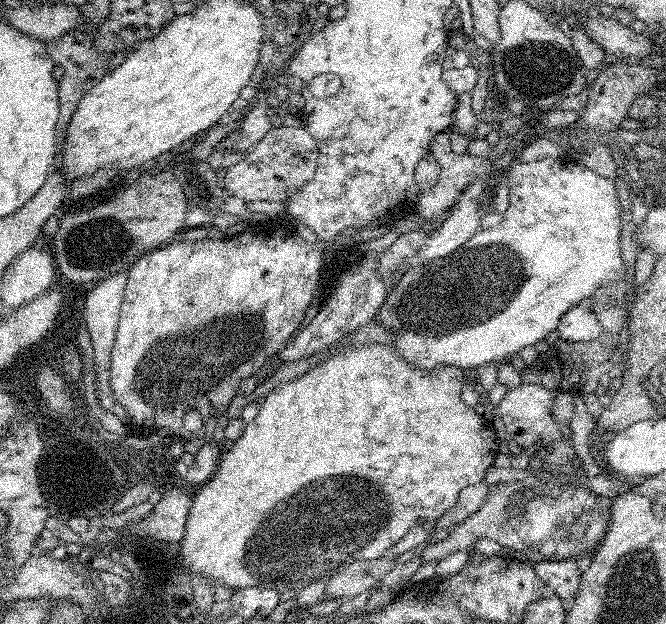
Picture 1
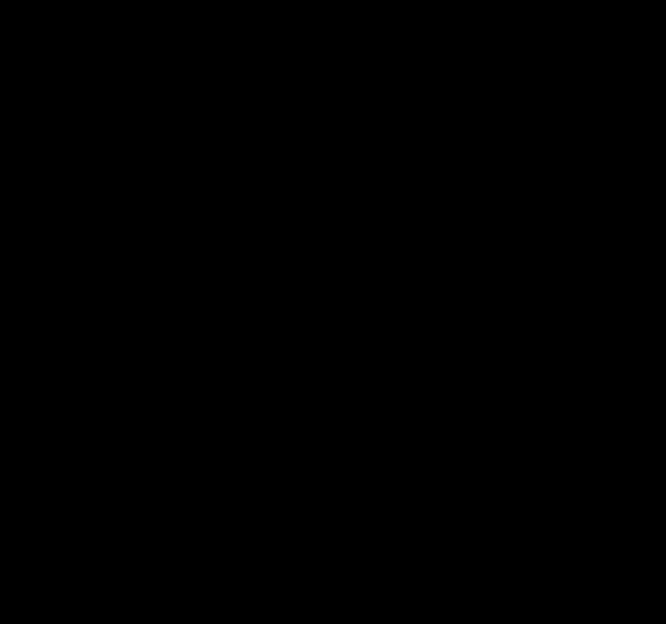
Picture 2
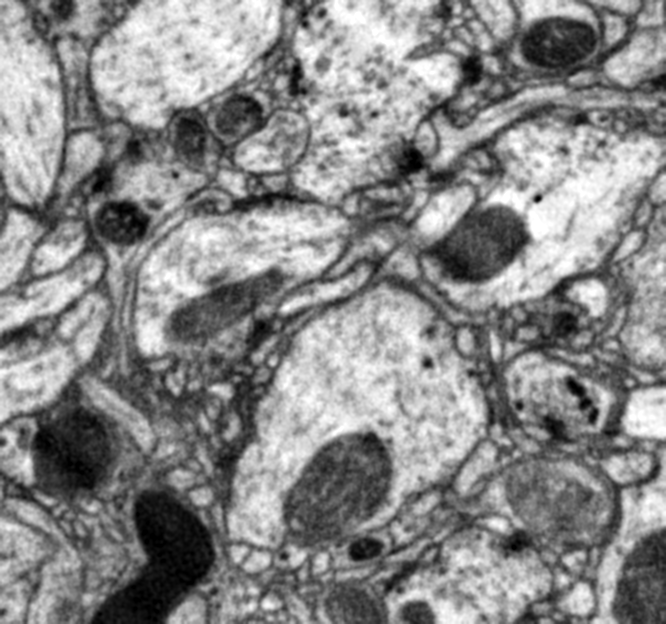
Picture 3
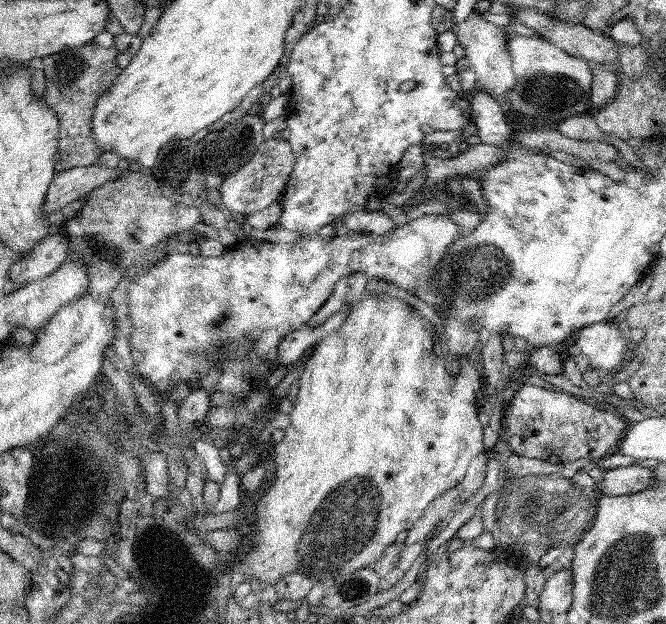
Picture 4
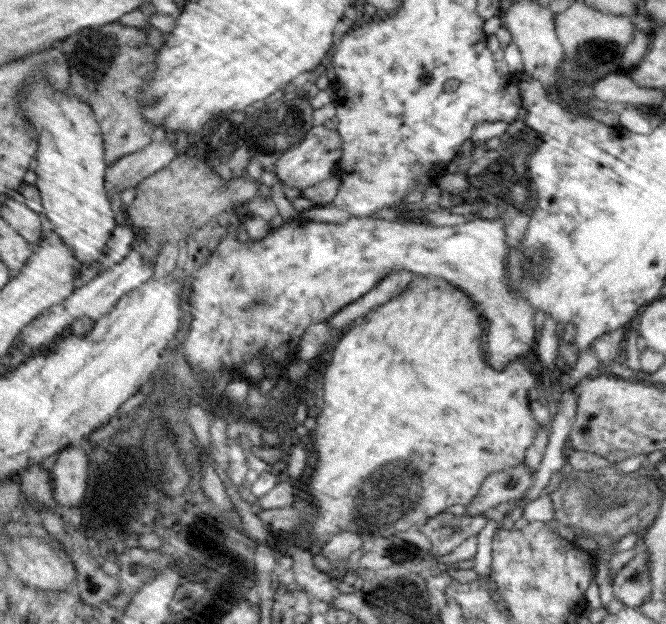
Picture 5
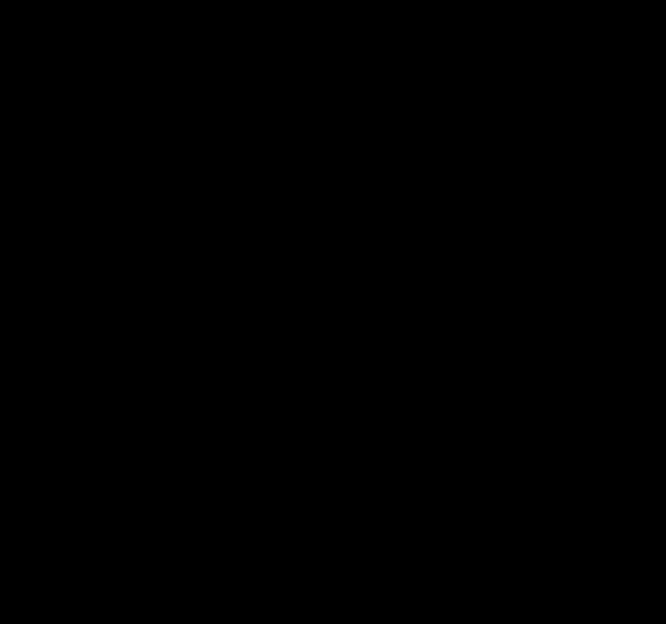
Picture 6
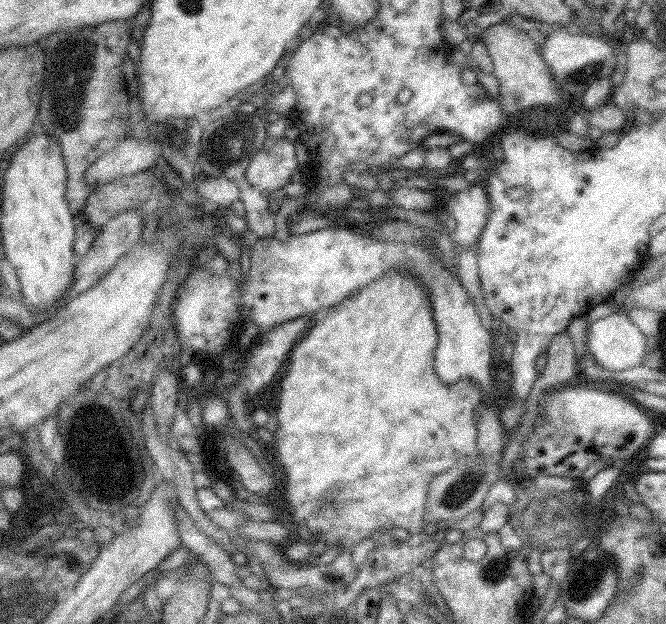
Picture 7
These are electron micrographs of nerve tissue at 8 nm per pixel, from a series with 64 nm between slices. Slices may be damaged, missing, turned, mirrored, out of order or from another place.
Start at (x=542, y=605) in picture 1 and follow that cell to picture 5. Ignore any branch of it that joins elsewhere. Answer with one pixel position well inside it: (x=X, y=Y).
(x=633, y=584)

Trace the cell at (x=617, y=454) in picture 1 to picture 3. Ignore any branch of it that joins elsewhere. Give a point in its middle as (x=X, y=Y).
(x=662, y=413)

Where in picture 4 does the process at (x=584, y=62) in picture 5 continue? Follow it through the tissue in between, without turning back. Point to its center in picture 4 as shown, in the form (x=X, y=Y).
(x=554, y=82)

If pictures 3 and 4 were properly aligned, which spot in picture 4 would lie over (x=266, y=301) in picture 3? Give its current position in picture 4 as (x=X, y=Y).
(x=273, y=346)

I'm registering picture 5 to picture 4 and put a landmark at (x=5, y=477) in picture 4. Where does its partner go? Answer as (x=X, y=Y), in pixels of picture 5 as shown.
(x=62, y=475)

